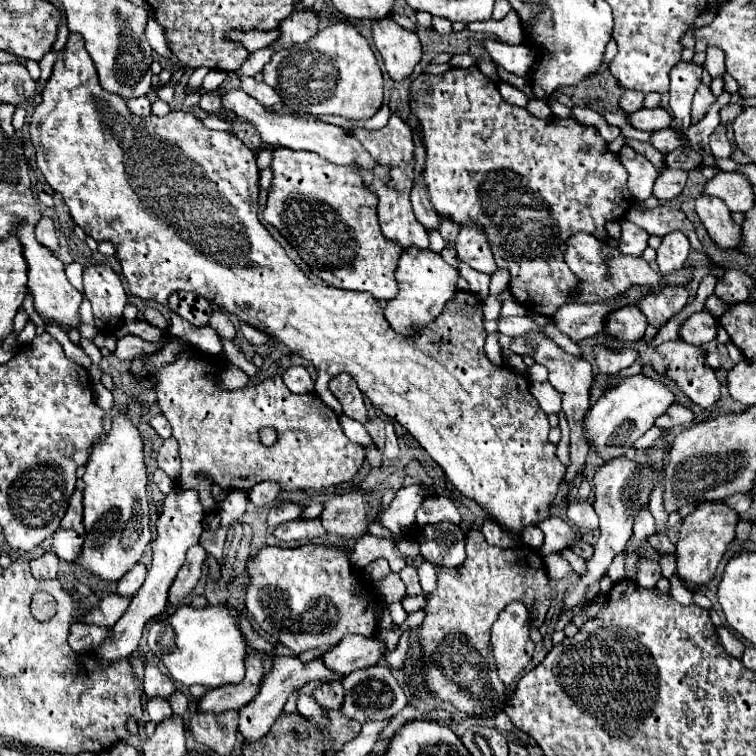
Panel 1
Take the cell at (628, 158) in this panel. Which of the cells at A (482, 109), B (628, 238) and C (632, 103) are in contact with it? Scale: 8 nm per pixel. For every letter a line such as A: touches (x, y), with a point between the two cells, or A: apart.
A: touches (627, 177)
B: apart
C: apart

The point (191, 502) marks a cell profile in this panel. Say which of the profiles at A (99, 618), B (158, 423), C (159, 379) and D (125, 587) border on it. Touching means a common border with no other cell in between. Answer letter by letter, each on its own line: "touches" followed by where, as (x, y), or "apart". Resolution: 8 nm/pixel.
A: touches (122, 614)
B: apart
C: touches (197, 496)
D: touches (140, 586)

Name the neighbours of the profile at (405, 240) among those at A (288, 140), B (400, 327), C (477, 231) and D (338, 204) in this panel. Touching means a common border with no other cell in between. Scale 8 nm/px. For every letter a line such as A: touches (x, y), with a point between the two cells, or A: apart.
A: touches (374, 159)
B: touches (415, 247)
C: apart
D: touches (377, 214)

